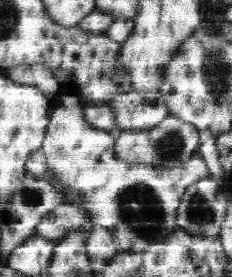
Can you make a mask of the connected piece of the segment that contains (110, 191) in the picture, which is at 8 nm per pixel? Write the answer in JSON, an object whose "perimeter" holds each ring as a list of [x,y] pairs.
{"perimeter":[[[60,93],[57,99],[58,103],[51,110],[50,123],[40,148],[45,154],[49,173],[54,174],[58,182],[76,191],[76,195],[80,195],[82,204],[93,217],[95,224],[110,231],[117,247],[120,248],[116,254],[139,253],[145,251],[151,244],[168,238],[174,232],[176,210],[178,210],[185,190],[197,180],[209,176],[209,168],[202,154],[198,151],[194,152],[186,162],[176,163],[172,167],[155,167],[120,160],[113,148],[114,133],[94,128],[86,123],[84,105],[76,96]]]}

